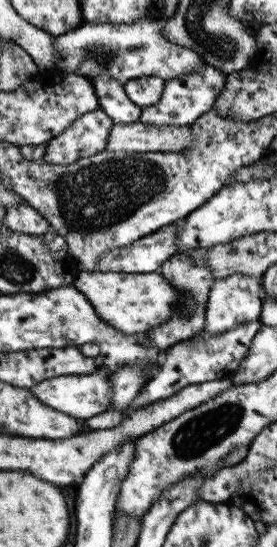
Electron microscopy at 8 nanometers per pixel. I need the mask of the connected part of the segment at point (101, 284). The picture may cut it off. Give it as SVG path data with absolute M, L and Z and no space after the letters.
M76 272L72 284L87 297L105 324L125 334L144 333L173 315L186 317L196 307L190 294L182 294L160 272Z

